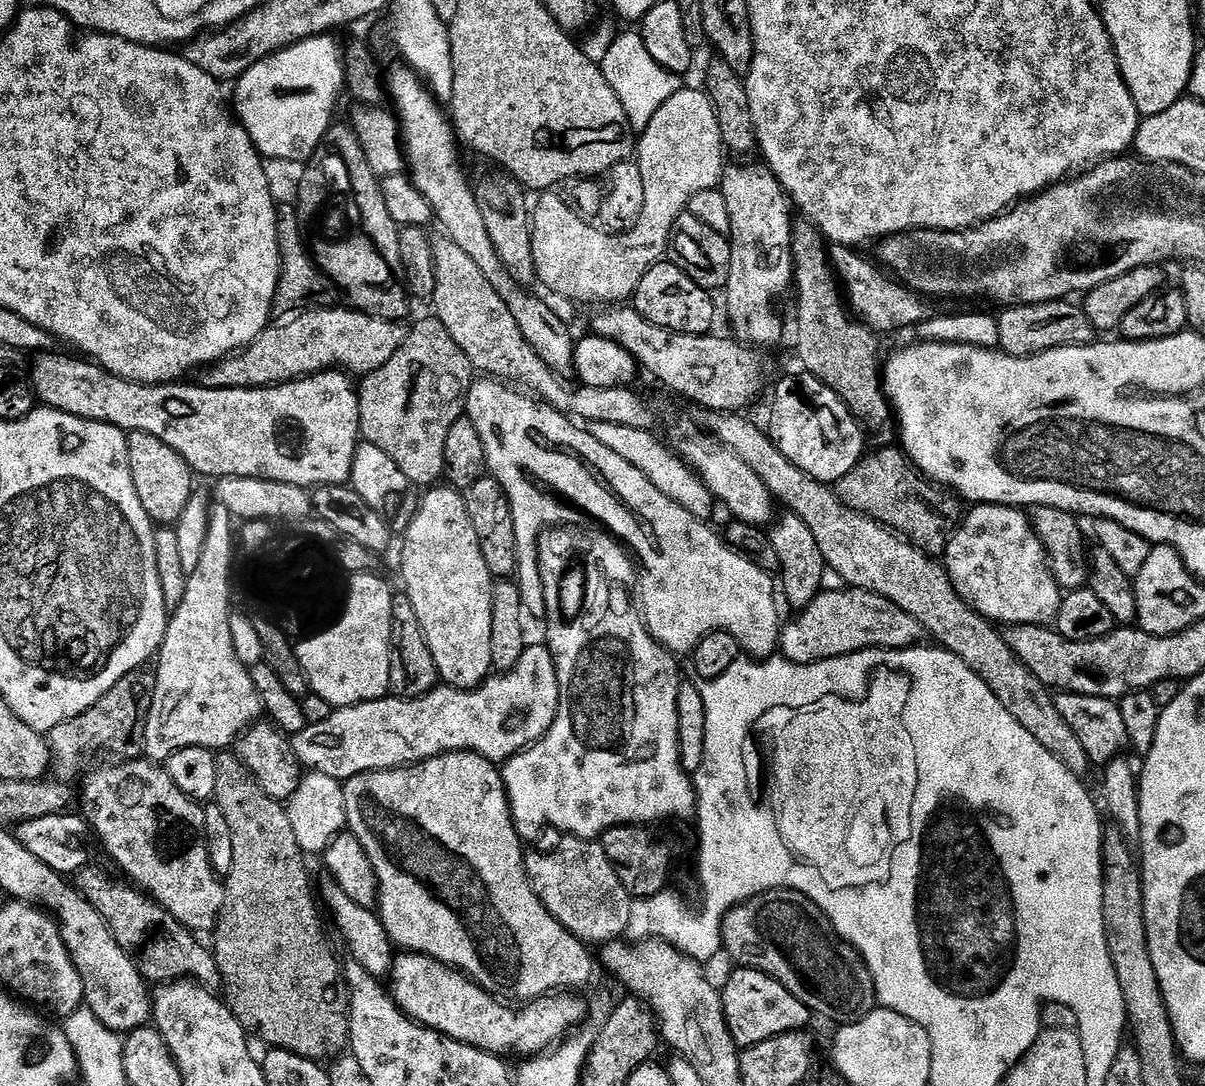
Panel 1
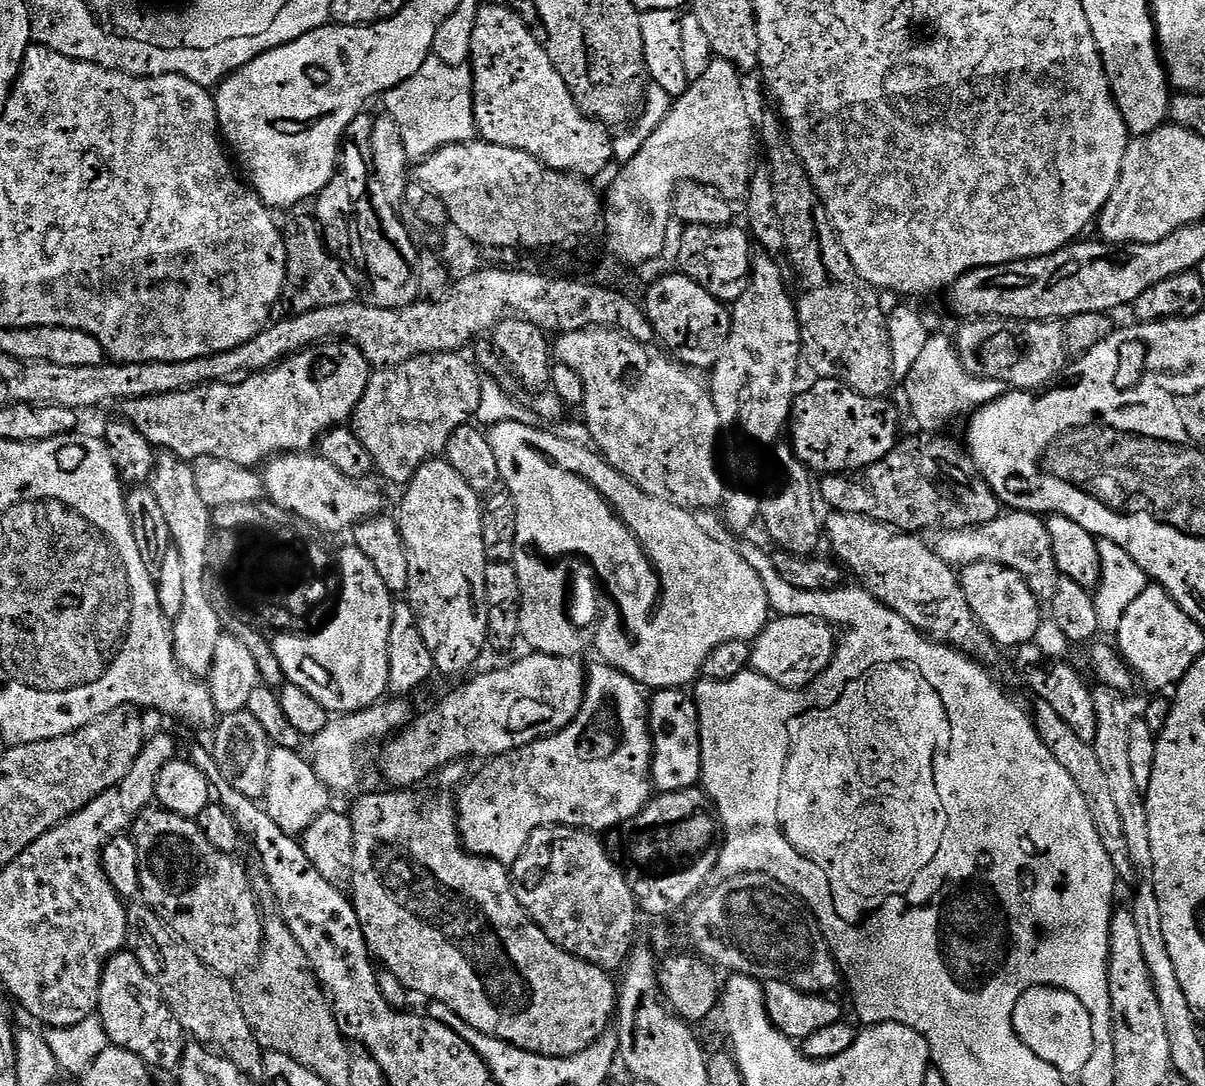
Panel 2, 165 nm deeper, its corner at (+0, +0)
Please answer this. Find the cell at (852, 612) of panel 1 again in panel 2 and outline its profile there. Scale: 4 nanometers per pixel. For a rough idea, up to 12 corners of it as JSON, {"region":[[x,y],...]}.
{"region":[[769,619],[751,641],[751,671],[807,688],[832,665],[833,625]]}

